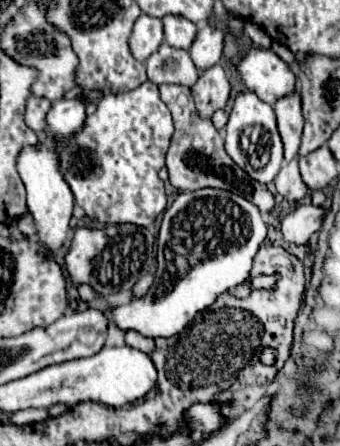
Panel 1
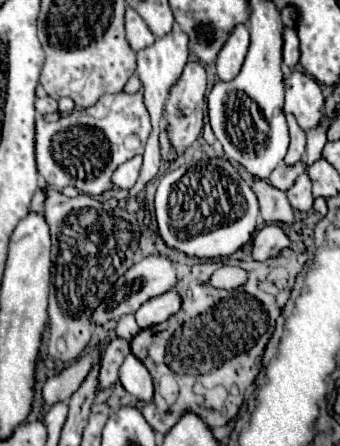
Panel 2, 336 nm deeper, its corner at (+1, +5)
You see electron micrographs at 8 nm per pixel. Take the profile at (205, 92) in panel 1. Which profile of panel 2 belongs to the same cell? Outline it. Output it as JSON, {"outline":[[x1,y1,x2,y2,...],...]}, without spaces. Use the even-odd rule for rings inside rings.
{"outline":[[189,62,183,70,183,76,177,80,175,88,171,88,163,120,169,126,171,132,171,144,177,148,179,154,183,154,201,134,203,130,203,112,205,112,205,92,207,92,207,72,201,62]]}

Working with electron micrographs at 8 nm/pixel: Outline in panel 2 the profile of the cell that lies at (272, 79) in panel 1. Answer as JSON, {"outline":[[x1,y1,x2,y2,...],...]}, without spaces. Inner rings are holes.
{"outline":[[291,70,291,76,285,78,285,112,291,112,303,130,311,130,323,118,321,86,315,78,307,76,301,70]]}

